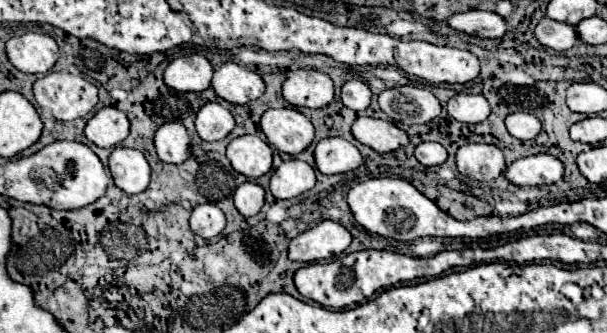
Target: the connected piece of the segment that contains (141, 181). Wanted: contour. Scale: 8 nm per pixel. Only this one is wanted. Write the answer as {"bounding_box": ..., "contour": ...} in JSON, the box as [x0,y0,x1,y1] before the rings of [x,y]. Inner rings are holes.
{"bounding_box":[109,147,149,195],"contour":[[[115,147],[109,155],[109,171],[119,189],[127,195],[137,195],[149,185],[149,163],[137,149]]]}

